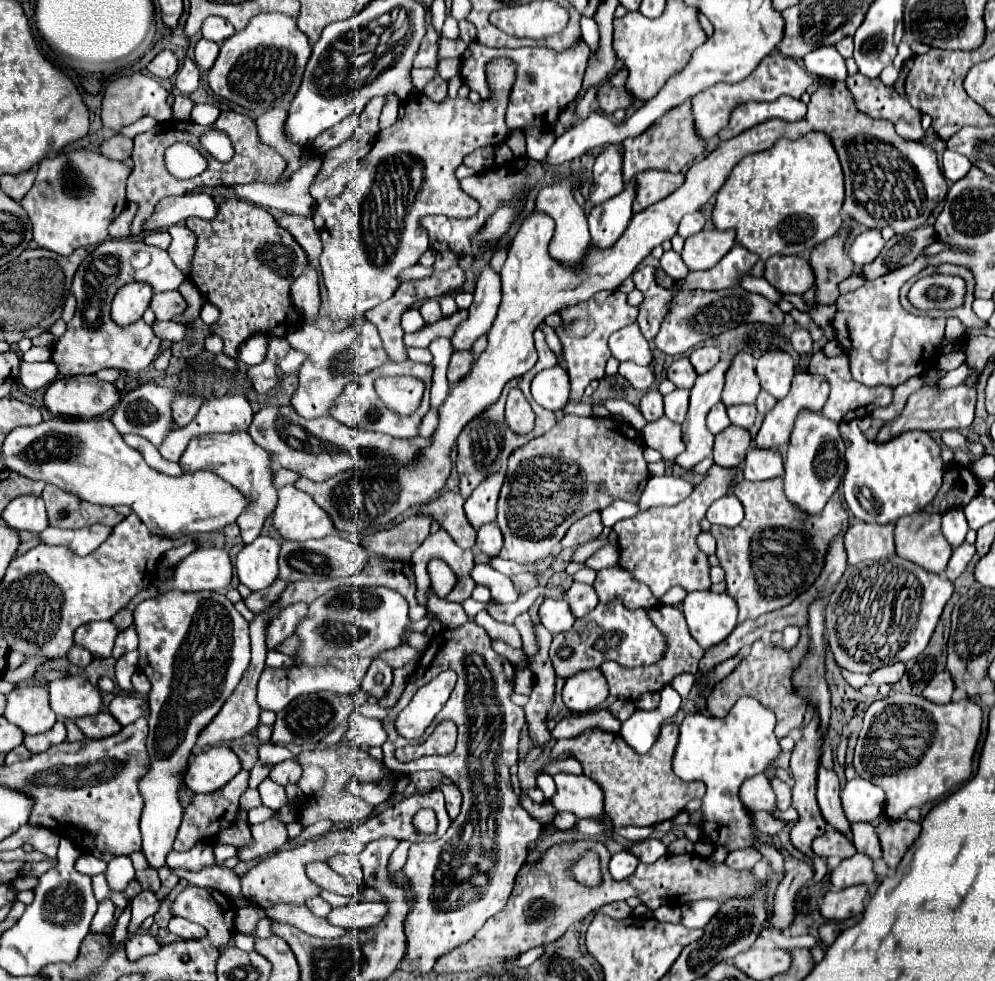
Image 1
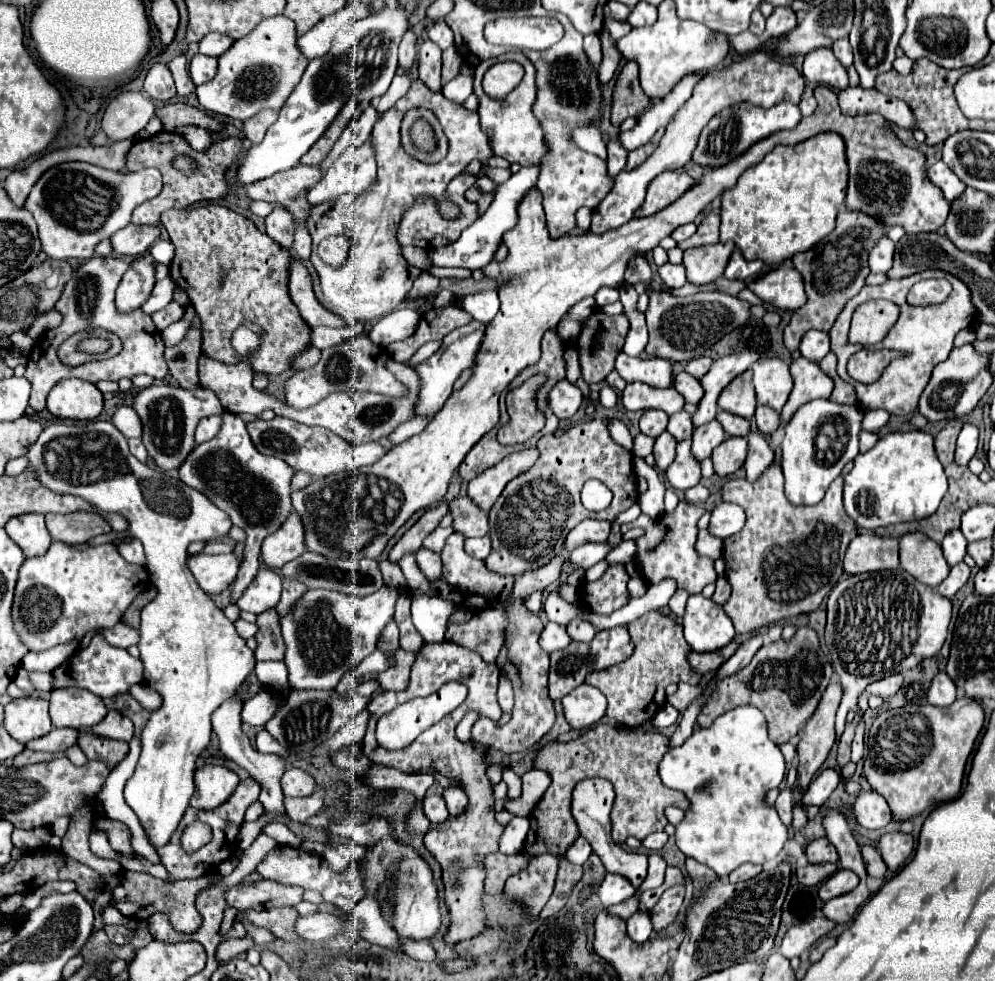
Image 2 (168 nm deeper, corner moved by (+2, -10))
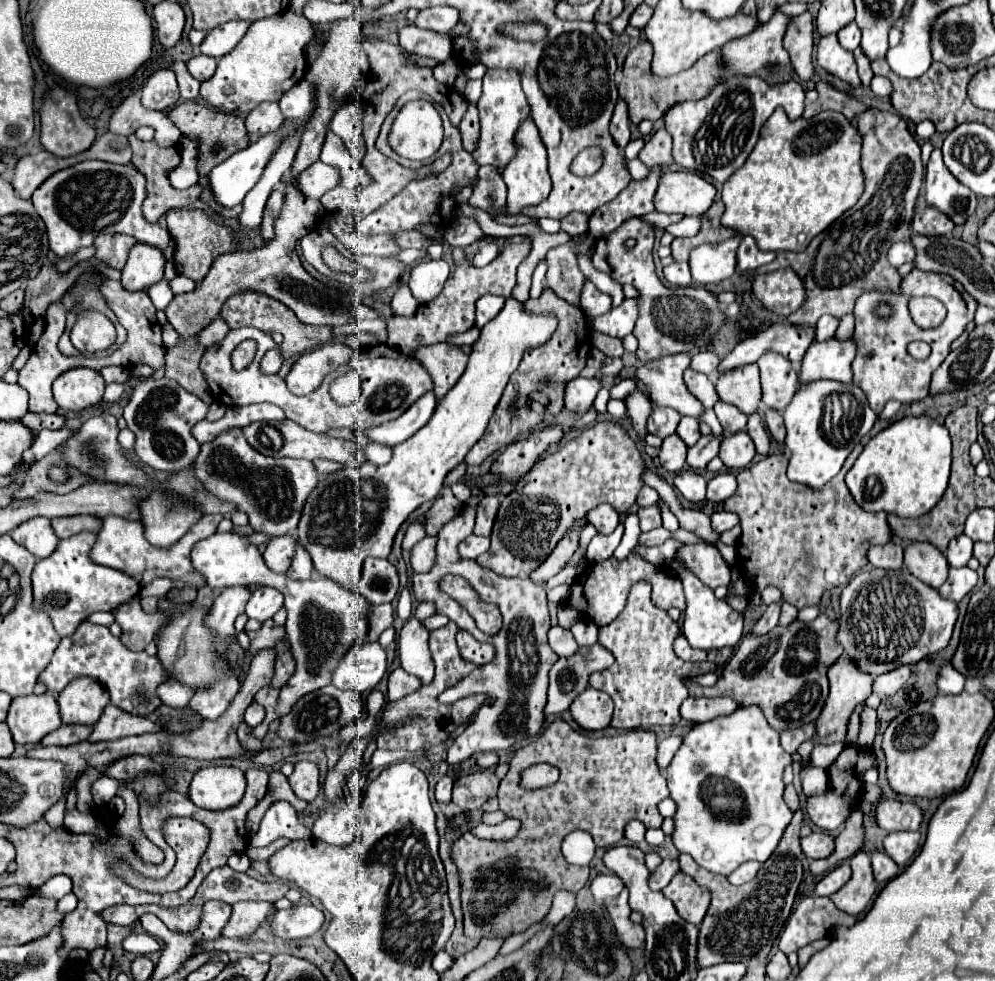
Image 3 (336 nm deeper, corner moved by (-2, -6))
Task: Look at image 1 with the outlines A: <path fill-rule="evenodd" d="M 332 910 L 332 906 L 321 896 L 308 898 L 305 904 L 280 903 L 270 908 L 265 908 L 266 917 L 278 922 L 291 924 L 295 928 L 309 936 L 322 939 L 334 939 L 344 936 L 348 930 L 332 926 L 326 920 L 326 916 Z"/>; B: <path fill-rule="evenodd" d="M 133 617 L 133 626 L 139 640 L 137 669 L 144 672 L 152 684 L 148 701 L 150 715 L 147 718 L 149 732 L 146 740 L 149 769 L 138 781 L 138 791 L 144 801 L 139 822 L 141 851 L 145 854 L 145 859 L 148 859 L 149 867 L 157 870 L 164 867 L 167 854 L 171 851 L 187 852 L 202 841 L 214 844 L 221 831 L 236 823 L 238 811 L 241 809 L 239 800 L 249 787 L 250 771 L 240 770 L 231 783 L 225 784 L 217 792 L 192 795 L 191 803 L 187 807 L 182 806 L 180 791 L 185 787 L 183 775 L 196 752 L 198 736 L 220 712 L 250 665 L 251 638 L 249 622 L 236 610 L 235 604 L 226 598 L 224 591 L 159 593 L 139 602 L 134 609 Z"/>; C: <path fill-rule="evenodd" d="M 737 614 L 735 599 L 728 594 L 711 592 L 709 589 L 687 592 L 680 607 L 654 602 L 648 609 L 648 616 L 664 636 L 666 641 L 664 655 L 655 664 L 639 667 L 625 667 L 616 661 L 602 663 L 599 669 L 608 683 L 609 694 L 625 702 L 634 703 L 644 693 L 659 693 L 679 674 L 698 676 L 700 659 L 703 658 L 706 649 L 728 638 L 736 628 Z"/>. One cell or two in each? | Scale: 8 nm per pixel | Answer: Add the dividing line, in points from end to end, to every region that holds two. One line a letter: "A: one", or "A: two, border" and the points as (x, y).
A: two, border (304, 904), (316, 915), (325, 919)
B: two, border (185, 807), (173, 841), (173, 850)
C: two, border (680, 607), (690, 635), (705, 650)

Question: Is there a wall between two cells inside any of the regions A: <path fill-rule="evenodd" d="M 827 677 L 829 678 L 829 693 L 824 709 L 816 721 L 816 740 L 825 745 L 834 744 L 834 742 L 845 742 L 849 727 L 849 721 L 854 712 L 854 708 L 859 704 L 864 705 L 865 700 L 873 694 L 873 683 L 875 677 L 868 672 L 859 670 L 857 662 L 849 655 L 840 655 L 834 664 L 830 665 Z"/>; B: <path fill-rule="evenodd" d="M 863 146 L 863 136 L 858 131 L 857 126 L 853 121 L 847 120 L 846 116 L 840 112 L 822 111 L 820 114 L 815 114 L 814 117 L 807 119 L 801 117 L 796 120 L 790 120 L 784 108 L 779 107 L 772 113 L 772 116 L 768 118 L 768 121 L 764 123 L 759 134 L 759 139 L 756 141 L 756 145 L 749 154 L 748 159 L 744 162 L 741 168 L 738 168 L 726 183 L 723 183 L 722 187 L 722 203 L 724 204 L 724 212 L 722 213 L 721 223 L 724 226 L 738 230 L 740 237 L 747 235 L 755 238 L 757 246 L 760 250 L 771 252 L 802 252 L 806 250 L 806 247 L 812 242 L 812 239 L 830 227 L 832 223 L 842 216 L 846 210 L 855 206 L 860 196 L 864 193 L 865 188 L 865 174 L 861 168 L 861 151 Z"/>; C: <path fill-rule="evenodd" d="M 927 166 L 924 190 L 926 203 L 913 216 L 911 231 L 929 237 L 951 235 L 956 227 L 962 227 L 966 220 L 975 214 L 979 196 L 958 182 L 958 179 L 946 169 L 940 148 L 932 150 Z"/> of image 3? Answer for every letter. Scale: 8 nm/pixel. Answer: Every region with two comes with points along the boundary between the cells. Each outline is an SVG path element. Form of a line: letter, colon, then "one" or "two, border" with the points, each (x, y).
A: one
B: one
C: two, border (925, 205), (929, 204), (944, 213), (957, 226)

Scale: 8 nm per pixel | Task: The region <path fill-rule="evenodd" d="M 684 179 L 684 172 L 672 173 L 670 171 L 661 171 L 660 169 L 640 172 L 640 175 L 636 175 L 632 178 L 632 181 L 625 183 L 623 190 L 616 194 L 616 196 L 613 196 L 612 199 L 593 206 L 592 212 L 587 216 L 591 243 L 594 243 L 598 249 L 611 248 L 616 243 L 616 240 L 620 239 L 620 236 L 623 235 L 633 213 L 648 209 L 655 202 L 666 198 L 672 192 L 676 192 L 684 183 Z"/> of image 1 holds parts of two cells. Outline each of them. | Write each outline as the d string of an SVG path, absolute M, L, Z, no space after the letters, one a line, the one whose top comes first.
M650 169L640 172L640 175L636 175L635 178L637 178L637 191L632 206L633 213L648 209L655 202L676 192L684 183L685 173Z
M637 178L625 183L625 187L612 199L593 206L587 216L591 243L599 248L611 248L620 239L632 218L632 206L636 198Z

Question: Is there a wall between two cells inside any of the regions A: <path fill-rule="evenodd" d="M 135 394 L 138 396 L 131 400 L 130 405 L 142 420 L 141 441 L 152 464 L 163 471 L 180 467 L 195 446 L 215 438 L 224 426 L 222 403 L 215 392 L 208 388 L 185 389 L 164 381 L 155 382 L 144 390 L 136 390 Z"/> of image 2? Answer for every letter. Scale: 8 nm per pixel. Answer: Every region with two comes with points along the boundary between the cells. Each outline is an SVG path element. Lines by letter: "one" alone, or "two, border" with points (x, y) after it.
A: two, border (223, 413), (208, 415), (196, 425), (194, 431), (194, 442), (196, 445)

